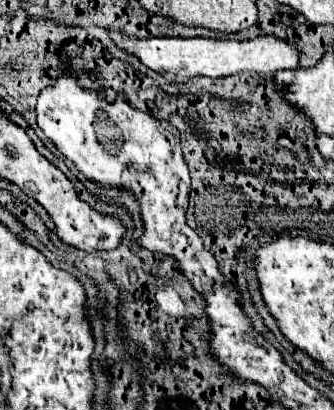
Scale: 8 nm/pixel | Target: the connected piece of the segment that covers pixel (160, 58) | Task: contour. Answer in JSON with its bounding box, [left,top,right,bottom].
[107,29,299,85]

